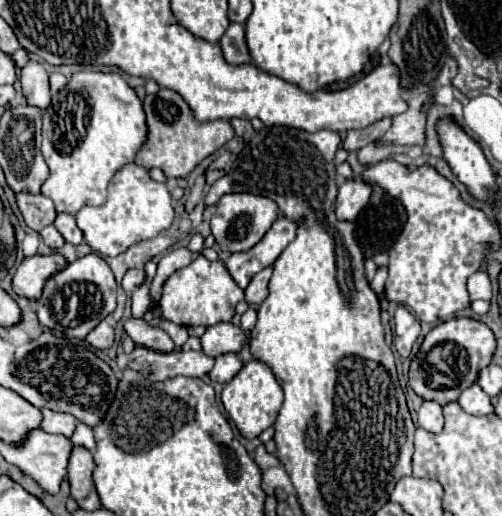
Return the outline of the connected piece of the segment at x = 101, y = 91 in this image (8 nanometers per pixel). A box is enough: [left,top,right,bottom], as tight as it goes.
[41,71,149,215]

